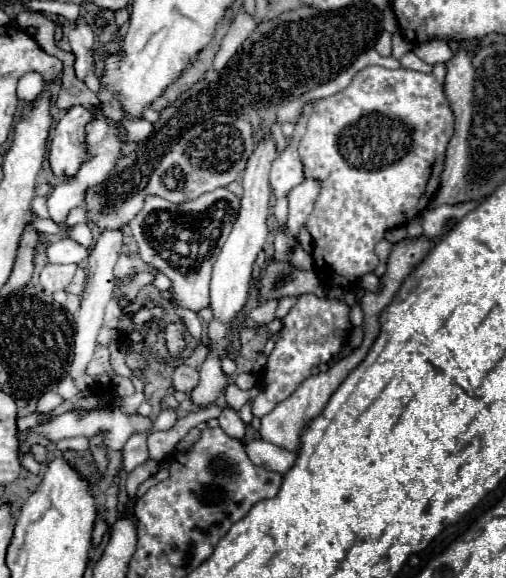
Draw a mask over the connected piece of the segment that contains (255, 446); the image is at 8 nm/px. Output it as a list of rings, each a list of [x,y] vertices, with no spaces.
[[[265,440],[245,442],[245,450],[247,450],[247,456],[251,458],[251,462],[255,462],[257,466],[263,466],[265,470],[279,472],[279,474],[285,474],[295,464],[295,458],[297,458],[295,452],[283,450]]]

